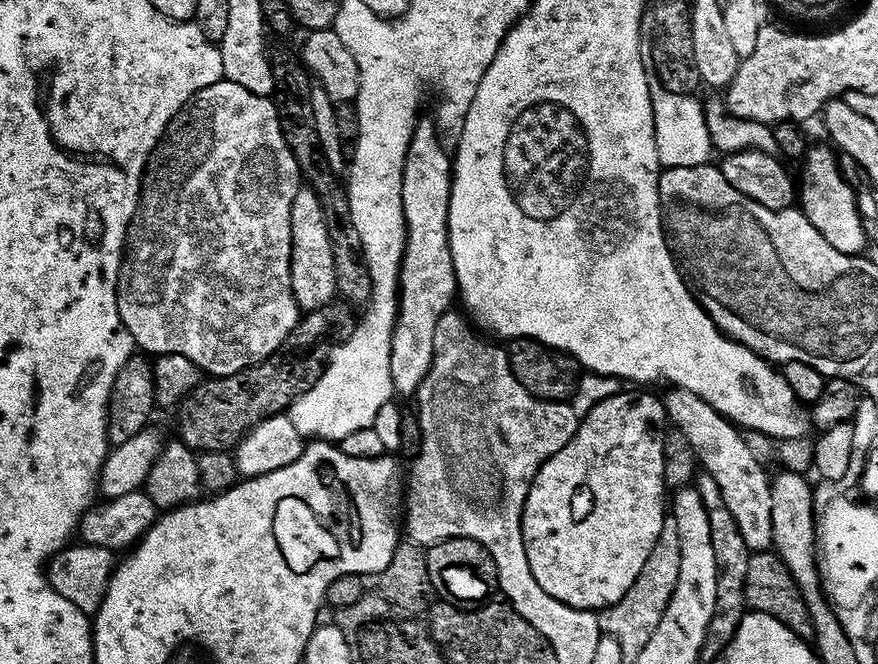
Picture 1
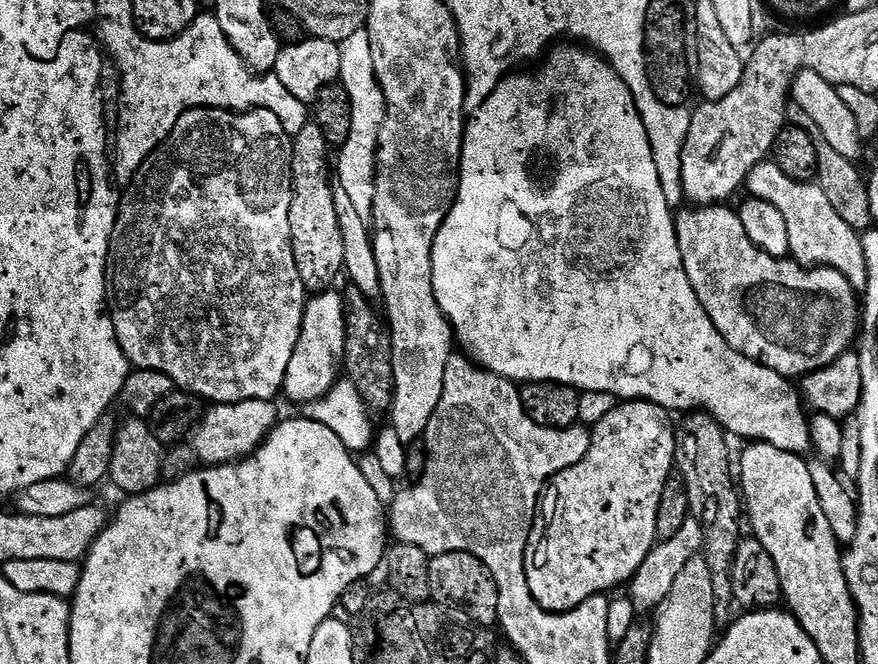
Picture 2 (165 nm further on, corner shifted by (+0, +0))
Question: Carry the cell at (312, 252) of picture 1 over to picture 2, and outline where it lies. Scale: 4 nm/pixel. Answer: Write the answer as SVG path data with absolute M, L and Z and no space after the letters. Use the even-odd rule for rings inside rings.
M310 122L306 126L302 126L302 130L298 130L298 134L292 137L292 201L290 202L290 234L292 235L292 249L294 250L294 262L298 262L298 274L302 278L305 289L309 293L319 294L329 291L333 287L332 284L344 272L344 251L342 250L342 230L338 230L338 213L334 210L334 194L332 186L334 183L334 172L328 169L328 152L330 146L326 142L326 134L322 134L322 130L315 122Z

